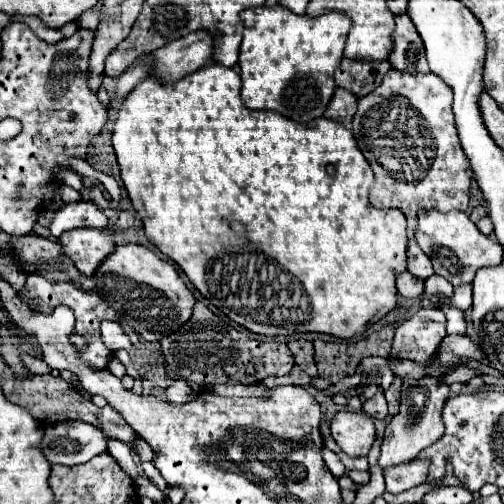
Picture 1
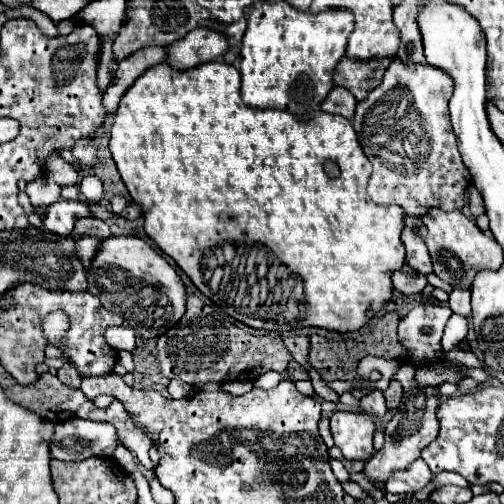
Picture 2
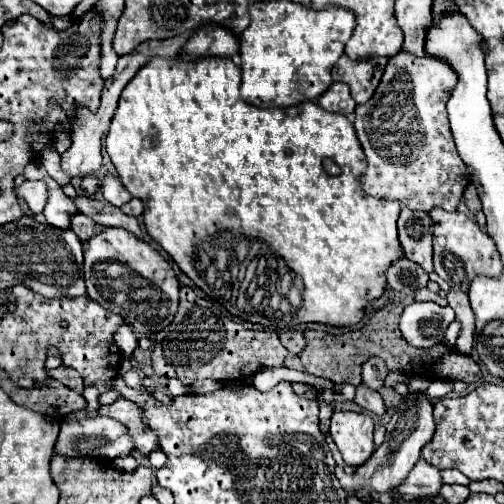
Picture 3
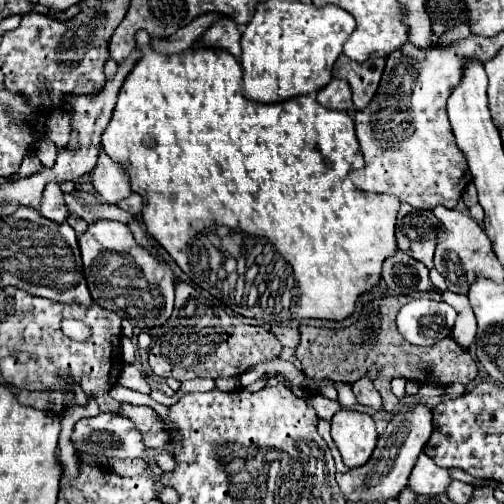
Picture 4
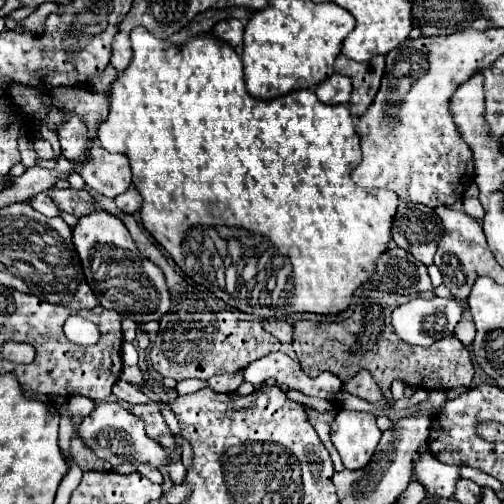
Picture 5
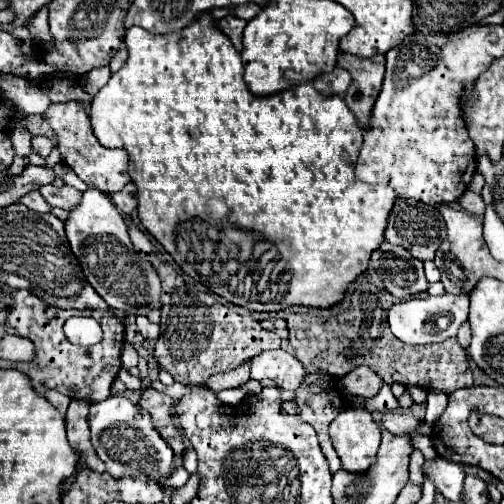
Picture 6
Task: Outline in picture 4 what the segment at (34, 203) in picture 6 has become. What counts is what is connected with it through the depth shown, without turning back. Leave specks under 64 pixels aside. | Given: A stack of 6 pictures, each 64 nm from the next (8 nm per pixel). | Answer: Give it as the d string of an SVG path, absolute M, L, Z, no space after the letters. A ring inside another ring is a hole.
M56 182L48 184L48 188L44 190L42 200L40 200L40 212L44 218L56 220L56 222L64 222L68 218L68 210L62 200L62 190Z

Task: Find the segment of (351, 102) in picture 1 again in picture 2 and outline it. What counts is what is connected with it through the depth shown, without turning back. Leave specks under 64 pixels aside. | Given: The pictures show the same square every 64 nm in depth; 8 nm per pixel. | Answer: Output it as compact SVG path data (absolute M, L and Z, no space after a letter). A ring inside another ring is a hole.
M334 86L320 104L320 110L328 114L340 114L348 120L354 116L354 108L356 108L356 98L342 86Z

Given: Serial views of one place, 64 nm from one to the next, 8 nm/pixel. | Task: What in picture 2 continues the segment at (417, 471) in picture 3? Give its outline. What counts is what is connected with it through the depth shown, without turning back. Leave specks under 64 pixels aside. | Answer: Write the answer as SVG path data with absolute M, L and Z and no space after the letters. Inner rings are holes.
M420 458L420 460L412 462L412 468L392 476L392 480L388 480L388 484L386 484L386 492L410 494L410 492L426 488L428 484L432 484L432 480L434 480L434 472Z

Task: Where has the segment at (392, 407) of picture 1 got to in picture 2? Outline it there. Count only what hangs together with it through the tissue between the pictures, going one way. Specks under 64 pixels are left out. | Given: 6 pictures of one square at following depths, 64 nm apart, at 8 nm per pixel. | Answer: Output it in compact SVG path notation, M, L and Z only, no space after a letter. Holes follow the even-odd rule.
M391 381L389 387L383 394L388 408L398 408L401 397L403 396L403 389L399 382Z

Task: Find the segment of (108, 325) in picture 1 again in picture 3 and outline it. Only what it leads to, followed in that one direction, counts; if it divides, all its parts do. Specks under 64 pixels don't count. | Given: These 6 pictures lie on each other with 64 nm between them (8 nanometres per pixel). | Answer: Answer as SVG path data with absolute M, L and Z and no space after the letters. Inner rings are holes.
M120 326L118 330L116 330L116 344L118 344L118 348L122 350L122 356L124 358L130 358L132 356L132 352L136 350L136 346L138 346L138 340L136 340L136 336L134 336L134 332L130 330L130 326Z

